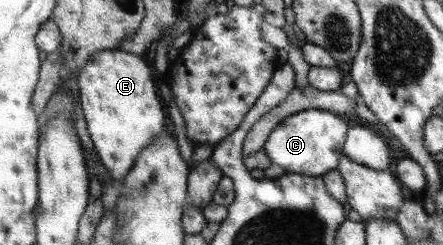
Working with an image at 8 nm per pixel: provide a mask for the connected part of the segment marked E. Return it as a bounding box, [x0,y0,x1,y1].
[77,49,164,182]

